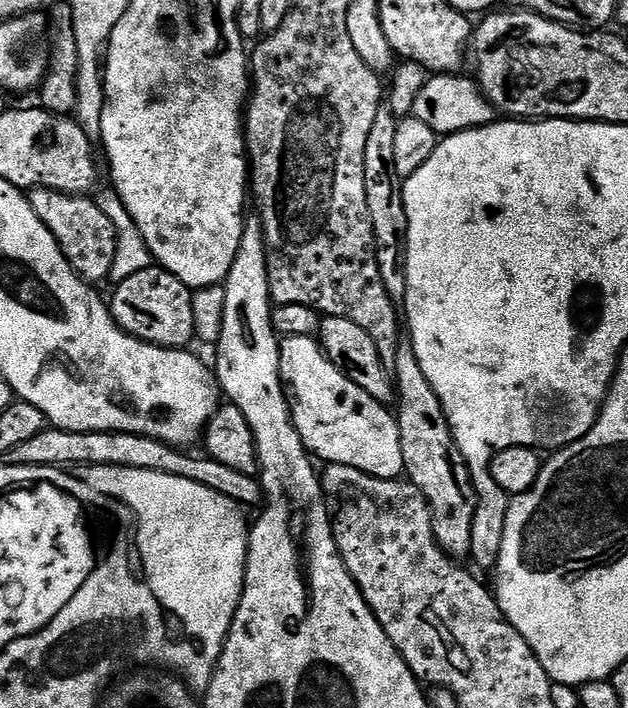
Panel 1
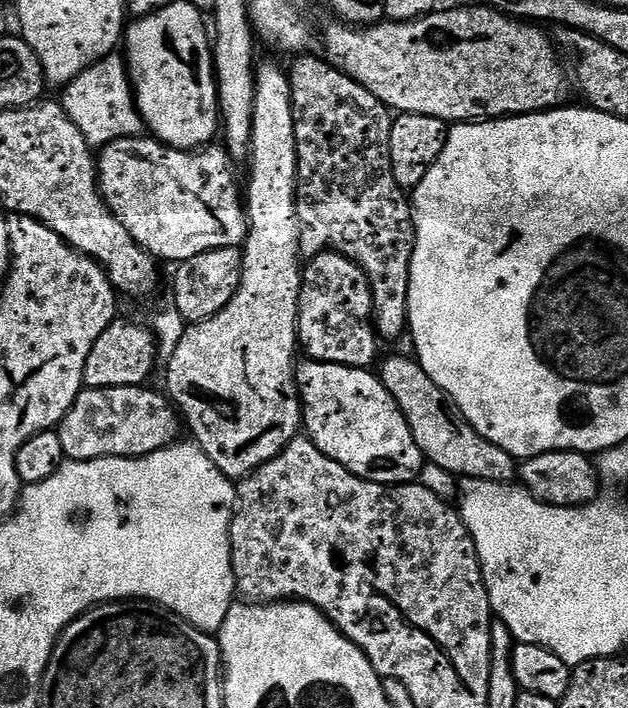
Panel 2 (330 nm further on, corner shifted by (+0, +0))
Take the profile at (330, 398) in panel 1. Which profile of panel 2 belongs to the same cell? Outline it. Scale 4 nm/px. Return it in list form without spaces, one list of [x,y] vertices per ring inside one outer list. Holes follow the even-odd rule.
[[[305,359],[296,369],[296,386],[300,390],[302,424],[307,439],[322,454],[350,470],[358,478],[375,484],[410,484],[417,479],[420,467],[425,467],[424,455],[410,434],[410,426],[394,398],[386,390],[375,371],[366,368],[347,368],[341,364],[327,364],[321,360]]]

